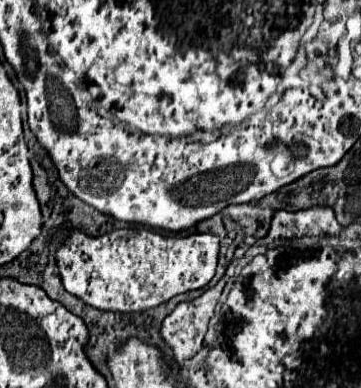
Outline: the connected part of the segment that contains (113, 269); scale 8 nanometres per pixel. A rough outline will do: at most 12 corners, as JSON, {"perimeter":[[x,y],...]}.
{"perimeter":[[131,226],[59,248],[65,290],[141,312],[203,288],[219,238]]}

